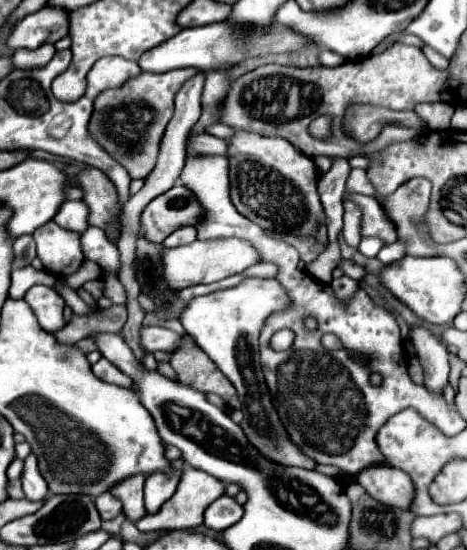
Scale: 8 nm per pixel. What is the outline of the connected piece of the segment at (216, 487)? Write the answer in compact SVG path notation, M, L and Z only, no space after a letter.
M192 466L184 468L182 480L178 484L178 490L174 492L174 496L170 500L166 500L162 504L162 508L156 514L146 514L142 516L136 526L140 532L158 532L158 530L190 530L196 528L204 522L204 510L224 494L226 484L218 482L218 478L202 472L202 470L194 470Z

